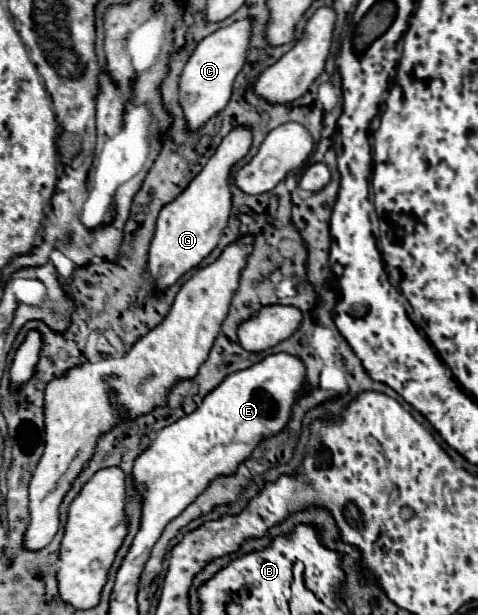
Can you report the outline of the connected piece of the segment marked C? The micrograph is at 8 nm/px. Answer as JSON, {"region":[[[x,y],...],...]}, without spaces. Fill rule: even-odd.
{"region":[[[251,18],[233,22],[231,26],[219,28],[207,38],[203,38],[187,60],[183,74],[179,78],[179,102],[187,118],[189,130],[199,130],[213,114],[221,112],[231,98],[233,80],[247,60],[247,46],[251,42]]]}

